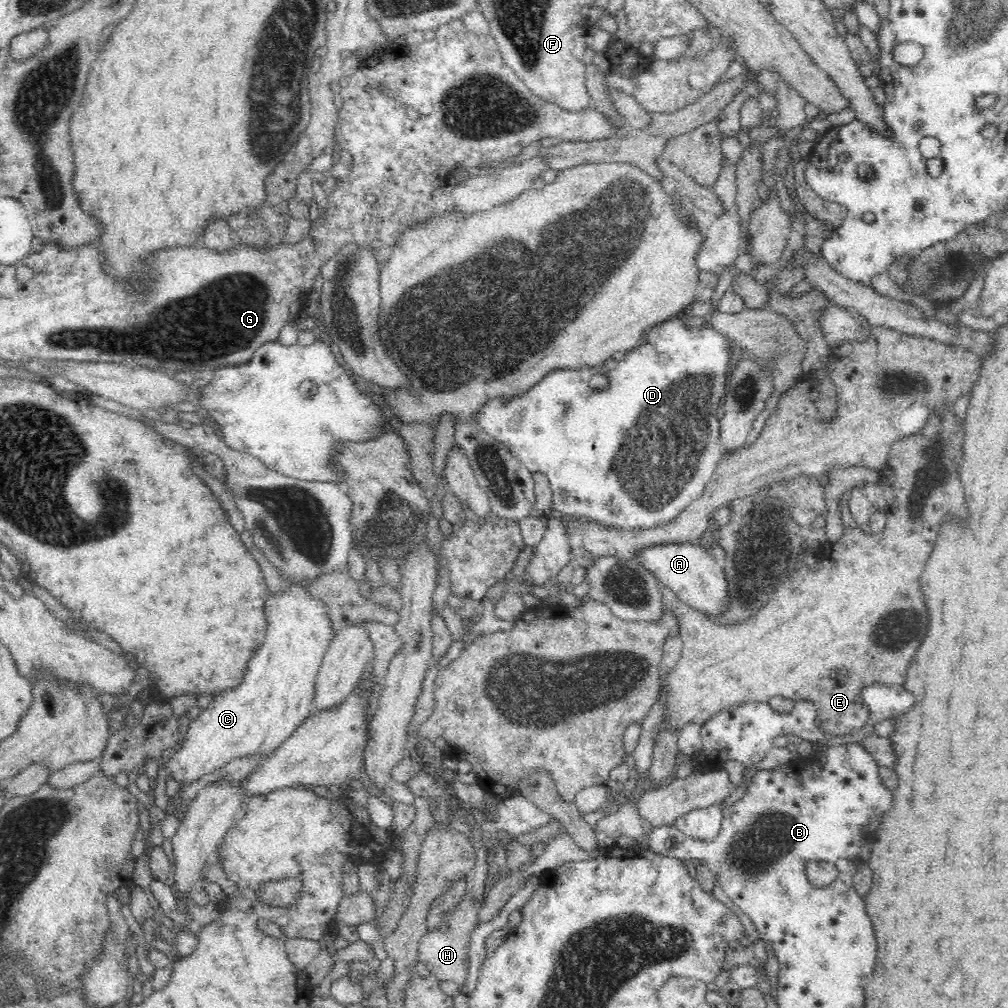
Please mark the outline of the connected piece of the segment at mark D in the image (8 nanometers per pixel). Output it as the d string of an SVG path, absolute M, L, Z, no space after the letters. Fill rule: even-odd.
M674 316L650 329L642 343L627 351L623 359L614 360L610 357L595 367L553 370L519 397L511 399L498 397L489 400L475 416L475 423L492 438L507 446L530 472L542 473L549 479L550 489L553 492L552 512L569 518L593 519L604 526L612 526L616 529L654 528L674 520L683 508L700 496L706 484L714 476L716 467L725 453L720 440L720 419L716 416L716 410L722 406L727 391L726 372L730 362L728 344L728 336L714 330L710 324L702 328L688 328L682 323L682 316ZM594 374L604 374L608 379L607 387L597 391L591 388L588 382Z

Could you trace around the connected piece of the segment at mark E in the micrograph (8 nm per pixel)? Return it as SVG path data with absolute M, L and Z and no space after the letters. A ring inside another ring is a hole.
M946 407L946 408L945 408L945 409L938 409L938 410L937 410L937 411L936 411L936 412L935 412L935 413L932 413L932 414L931 414L931 417L930 417L930 418L929 418L929 419L928 419L928 420L927 420L927 423L926 423L926 424L925 424L925 425L924 425L924 428L921 428L921 429L920 429L920 430L919 430L919 431L918 431L918 432L917 432L917 433L916 433L916 434L912 434L912 435L908 435L908 436L905 436L905 437L904 437L904 438L898 438L898 440L896 440L896 442L894 442L894 443L893 443L893 444L892 444L892 445L891 445L891 448L890 448L890 452L889 452L889 454L888 454L888 455L887 455L887 457L888 457L888 460L887 460L887 464L886 464L886 469L885 469L885 470L884 470L884 474L885 474L885 475L887 475L887 476L886 476L886 478L884 478L884 479L883 479L883 481L882 481L882 482L879 482L879 483L878 483L878 484L879 484L879 485L880 485L880 486L881 486L881 487L883 487L883 494L884 494L884 495L885 495L885 496L886 496L886 500L887 500L887 506L886 506L886 508L885 508L885 510L884 510L884 512L885 512L885 514L886 514L886 515L887 515L887 523L886 523L886 524L885 524L885 527L884 527L884 528L883 528L883 531L882 531L882 532L881 532L881 533L869 533L869 532L868 532L868 531L866 531L866 530L864 530L864 529L862 529L862 528L860 528L860 526L857 526L857 527L855 527L855 528L852 528L852 527L846 527L846 526L843 526L843 535L842 535L842 536L841 536L841 537L840 537L840 538L839 538L839 539L838 539L838 540L837 540L837 541L836 541L836 542L831 542L831 544L832 544L832 546L824 546L824 554L820 554L820 558L819 558L819 566L818 566L818 567L817 567L817 568L816 568L816 570L814 570L814 569L810 569L810 568L809 568L809 567L808 567L808 565L806 565L806 563L804 563L804 562L802 562L802 563L800 563L800 564L798 564L798 566L797 566L797 568L796 568L796 569L794 569L794 572L791 572L791 573L790 573L790 574L789 574L789 577L788 577L788 578L787 578L787 579L785 579L785 580L784 580L784 581L782 581L782 582L781 582L781 583L780 583L780 586L777 586L777 587L776 587L776 590L775 590L775 591L774 591L774 592L773 592L773 593L772 593L772 594L771 594L771 597L770 597L770 600L769 600L769 601L768 601L768 602L767 602L767 605L766 605L766 606L763 606L763 607L762 607L762 608L761 608L761 609L760 609L760 610L759 610L759 611L758 611L758 612L757 612L757 613L756 613L756 614L755 614L755 615L754 615L754 616L753 616L753 617L752 617L752 618L750 618L750 619L748 619L748 620L746 620L746 621L740 621L740 622L737 622L737 623L736 623L736 624L731 624L731 625L722 625L722 624L718 624L718 623L716 623L716 622L714 622L714 620L713 620L713 619L709 619L709 618L708 618L708 617L707 617L707 615L704 615L704 614L703 614L703 613L701 613L701 612L698 612L698 611L697 611L697 610L694 610L694 609L693 609L693 608L692 608L692 607L691 607L691 606L688 606L688 605L687 605L687 604L684 604L684 602L682 602L682 601L681 601L681 600L680 600L680 599L679 599L679 598L678 598L678 597L677 597L677 596L676 596L676 593L674 593L674 592L672 592L672 589L669 589L669 588L668 588L668 587L667 587L667 586L666 586L666 585L664 585L664 584L662 584L662 583L660 583L660 582L659 582L659 583L658 583L658 588L659 588L659 589L660 589L660 592L661 592L661 593L662 593L662 596L661 596L661 597L662 597L662 600L663 600L663 607L664 607L664 608L665 608L665 610L669 610L669 611L670 611L670 612L673 612L673 615L674 615L674 616L675 616L675 617L676 617L676 620L677 620L677 621L678 621L678 624L679 624L679 637L680 637L680 638L681 638L681 639L682 639L682 642L683 642L683 645L682 645L682 650L681 650L681 655L680 655L680 656L679 656L679 659L678 659L678 660L677 660L677 661L676 661L676 664L675 664L675 665L674 665L674 670L672 670L672 672L670 672L670 674L668 674L668 676L666 676L666 678L664 678L664 680L661 680L661 689L664 689L664 690L665 690L665 691L668 691L668 698L666 698L666 706L664 706L664 718L662 718L662 722L660 722L660 723L658 723L658 724L657 724L657 730L656 730L656 732L655 732L655 738L656 738L656 734L658 734L658 731L660 731L660 730L662 730L662 728L665 728L665 730L670 730L670 728L673 728L673 730L678 730L678 731L680 731L680 730L681 730L681 728L684 728L684 726L686 726L686 724L690 724L690 723L696 723L696 724L699 724L699 725L700 725L700 726L702 726L702 724L706 724L706 723L708 723L708 722L709 722L709 721L710 721L710 720L711 720L711 719L712 719L712 718L713 718L713 717L714 717L714 716L715 716L715 715L716 715L716 714L717 714L717 713L720 713L720 712L721 712L721 711L724 711L724 710L725 710L725 709L730 709L730 708L731 708L731 707L738 707L738 706L739 706L739 705L740 705L740 706L742 706L742 705L744 705L744 704L747 704L747 703L754 703L754 704L758 704L758 703L769 703L769 701L770 701L770 700L771 700L771 699L772 699L772 698L775 698L775 697L783 697L783 698L790 698L790 699L791 699L791 700L794 700L794 701L808 701L808 702L810 702L810 705L811 705L811 707L813 707L813 708L816 708L816 710L817 710L817 716L816 716L816 723L815 723L815 724L816 724L816 725L817 725L817 726L818 726L818 728L819 728L819 729L820 729L820 730L822 730L822 733L824 733L824 734L825 734L825 735L831 735L831 736L832 736L832 737L843 737L843 736L845 736L845 735L852 735L852 734L853 734L853 733L856 733L856 732L859 732L859 731L858 731L858 730L860 730L860 729L862 729L862 726L864 726L864 724L866 724L866 723L868 723L868 722L869 722L869 711L868 711L868 708L867 708L867 707L866 707L866 706L865 706L865 703L864 703L864 700L863 700L863 699L862 699L862 696L861 696L861 693L862 693L862 692L863 692L863 690L864 690L864 689L866 689L866 688L867 688L867 687L870 687L870 686L873 686L873 685L874 685L874 684L878 684L878 685L885 685L885 686L888 686L888 687L898 687L898 688L900 688L900 687L903 687L903 686L904 686L904 682L905 682L905 679L906 679L906 678L907 678L907 673L908 673L908 667L909 667L909 666L908 666L908 660L910 660L910 662L912 662L912 658L914 658L914 654L916 654L916 650L918 650L918 648L920 648L920 644L922 644L922 640L924 640L924 636L926 636L926 634L928 634L928 608L926 608L926 602L924 602L924 594L922 594L922 592L920 592L920 582L918 582L918 578L920 578L920 574L922 574L922 572L924 572L924 566L926 566L926 562L928 562L928 558L930 558L930 554L932 554L932 550L934 550L934 544L936 544L936 538L938 538L938 532L940 532L940 526L942 526L942 524L944 524L944 520L946 520L946 518L948 518L948 516L950 516L950 514L952 514L952 516L956 516L956 518L958 518L958 520L960 520L960 522L966 522L966 520L968 520L968 506L966 506L966 502L964 502L964 488L962 488L962 484L960 484L960 478L958 478L958 466L960 466L960 462L962 462L962 442L964 442L964 420L956 420L956 416L955 416L955 415L954 415L954 411L953 411L953 407Z

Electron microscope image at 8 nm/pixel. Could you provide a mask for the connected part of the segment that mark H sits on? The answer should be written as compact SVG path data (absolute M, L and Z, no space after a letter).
M466 889L459 904L444 915L442 928L437 931L428 931L422 936L418 946L417 961L426 963L430 974L439 981L456 982L460 986L466 982L469 973L469 942L472 930L480 923L477 917L480 904L482 902L472 899Z

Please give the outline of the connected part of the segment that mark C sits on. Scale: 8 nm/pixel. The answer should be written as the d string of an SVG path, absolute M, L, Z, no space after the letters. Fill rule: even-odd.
M306 582L286 583L288 589L274 593L266 600L266 638L258 652L249 658L244 680L237 688L214 696L209 706L190 723L182 748L166 764L167 774L172 775L179 784L190 784L237 757L259 753L264 753L267 758L272 756L311 716L317 676L325 652L335 637L334 629L328 617L328 605L304 589Z

